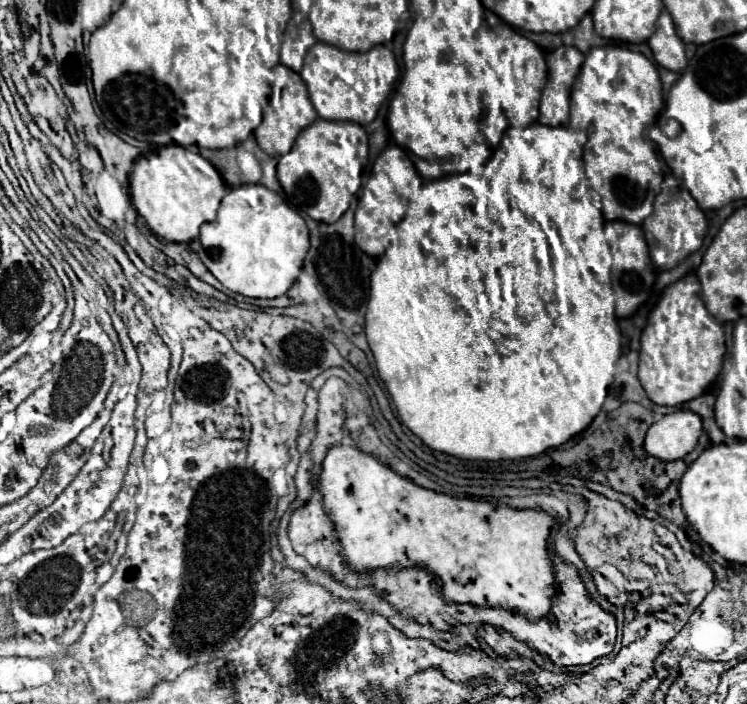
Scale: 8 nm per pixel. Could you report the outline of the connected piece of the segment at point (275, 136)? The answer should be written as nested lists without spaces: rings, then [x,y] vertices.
[[[276,65],[272,69],[272,73],[274,73],[274,79],[272,79],[274,93],[270,97],[266,111],[264,111],[264,119],[258,125],[258,129],[254,131],[254,135],[256,135],[256,141],[264,153],[268,153],[272,157],[280,157],[280,155],[286,155],[290,151],[298,133],[304,127],[308,127],[310,123],[314,123],[314,119],[318,119],[318,113],[314,111],[314,105],[310,103],[306,85],[296,71],[292,71],[284,65]]]

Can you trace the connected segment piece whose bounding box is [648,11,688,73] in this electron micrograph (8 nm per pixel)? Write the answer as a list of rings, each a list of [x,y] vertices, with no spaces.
[[[662,11],[662,15],[658,19],[658,29],[648,39],[648,45],[650,45],[654,59],[660,67],[666,67],[666,69],[676,71],[676,73],[686,69],[688,59],[684,53],[684,43],[676,35],[676,27],[674,27],[668,11]]]

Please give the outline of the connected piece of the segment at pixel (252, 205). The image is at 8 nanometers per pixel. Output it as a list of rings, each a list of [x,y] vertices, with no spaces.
[[[264,185],[230,189],[220,203],[218,217],[200,227],[200,243],[199,258],[224,287],[260,299],[284,295],[296,281],[310,249],[304,219]]]

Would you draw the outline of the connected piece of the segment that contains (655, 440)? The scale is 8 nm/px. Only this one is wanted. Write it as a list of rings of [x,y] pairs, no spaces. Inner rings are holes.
[[[680,409],[652,423],[646,433],[644,449],[662,461],[676,461],[696,447],[700,433],[700,417],[694,411]]]

